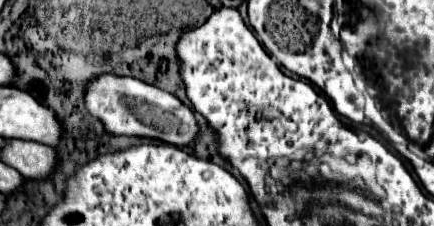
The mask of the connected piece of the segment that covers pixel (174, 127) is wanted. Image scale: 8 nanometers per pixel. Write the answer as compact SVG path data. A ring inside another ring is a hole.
M95 75L85 83L85 111L99 119L111 135L137 135L159 139L177 147L191 145L199 133L193 111L183 105L175 95L157 89L145 81L119 75Z

